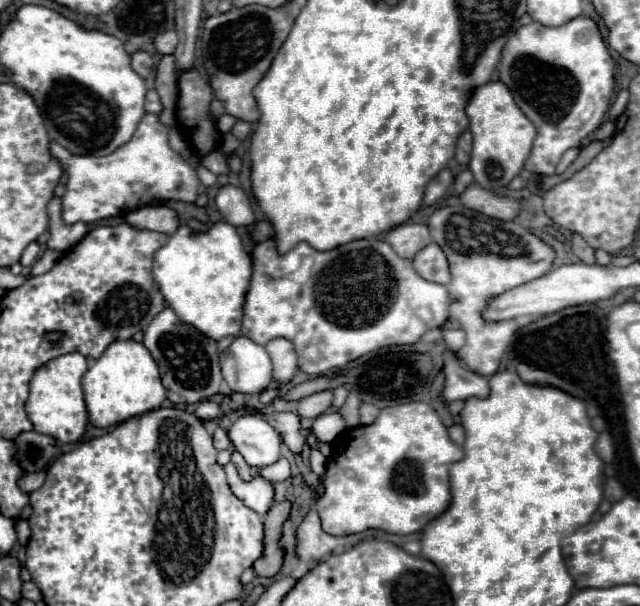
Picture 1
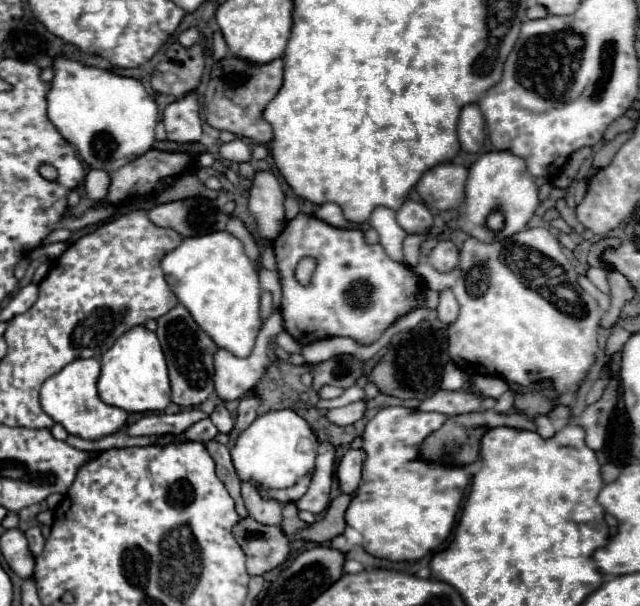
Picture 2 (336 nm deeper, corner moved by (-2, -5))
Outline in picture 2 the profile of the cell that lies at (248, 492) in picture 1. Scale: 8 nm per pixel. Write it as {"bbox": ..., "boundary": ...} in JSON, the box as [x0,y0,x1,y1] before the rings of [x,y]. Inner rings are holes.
{"bbox":[296,443,336,515],"boundary":[[[324,443],[320,455],[316,457],[316,471],[308,487],[308,493],[296,501],[298,509],[306,509],[318,515],[328,507],[330,489],[334,483],[334,469],[336,469],[336,447],[332,443]]]}

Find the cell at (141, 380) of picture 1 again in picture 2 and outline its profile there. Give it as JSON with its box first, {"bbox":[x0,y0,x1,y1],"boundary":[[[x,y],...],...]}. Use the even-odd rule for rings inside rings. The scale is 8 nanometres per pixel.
{"bbox":[98,325,170,413],"boundary":[[[138,325],[128,329],[118,341],[102,355],[102,373],[98,379],[98,393],[104,403],[120,407],[128,413],[162,411],[170,405],[168,367],[154,331]]]}

